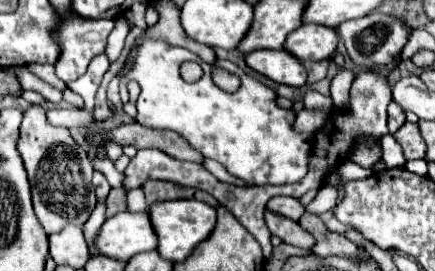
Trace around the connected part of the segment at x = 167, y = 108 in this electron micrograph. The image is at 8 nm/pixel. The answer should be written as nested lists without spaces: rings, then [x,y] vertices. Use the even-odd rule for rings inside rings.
[[[153,39],[143,41],[143,45],[139,47],[139,55],[135,59],[133,69],[127,75],[121,77],[121,99],[123,99],[123,103],[129,101],[127,83],[129,81],[137,81],[139,87],[141,87],[141,93],[139,93],[139,99],[135,101],[135,107],[137,107],[135,121],[139,121],[141,125],[155,127],[155,129],[173,129],[173,131],[177,131],[203,157],[219,161],[233,177],[243,179],[247,183],[251,183],[251,185],[299,183],[307,175],[307,157],[309,157],[309,147],[311,147],[313,135],[295,133],[291,129],[295,115],[289,109],[277,107],[277,103],[275,103],[277,95],[269,87],[265,87],[257,79],[245,75],[243,69],[239,69],[231,61],[217,59],[215,65],[221,67],[221,69],[227,69],[229,73],[235,73],[241,79],[241,87],[235,93],[227,93],[227,91],[219,89],[215,85],[215,81],[211,79],[211,65],[201,61],[195,53],[191,53],[191,51],[187,51],[183,47],[173,47],[173,45],[165,43],[165,41],[153,41]],[[183,61],[195,61],[195,63],[201,65],[203,77],[197,83],[185,83],[181,79],[179,67],[181,67]]]

